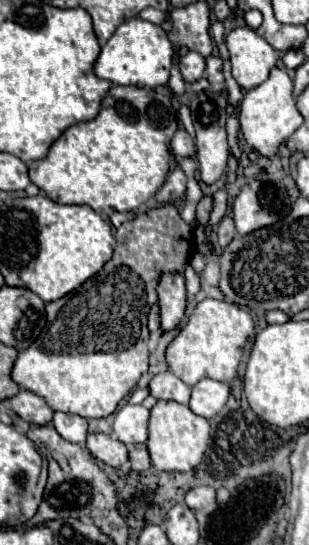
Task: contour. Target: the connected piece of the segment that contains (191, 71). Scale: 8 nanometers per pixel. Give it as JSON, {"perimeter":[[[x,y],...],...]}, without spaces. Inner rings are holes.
{"perimeter":[[[188,52],[180,60],[180,72],[182,72],[182,76],[184,76],[186,82],[200,80],[204,76],[204,70],[206,70],[206,60],[198,52]]]}

